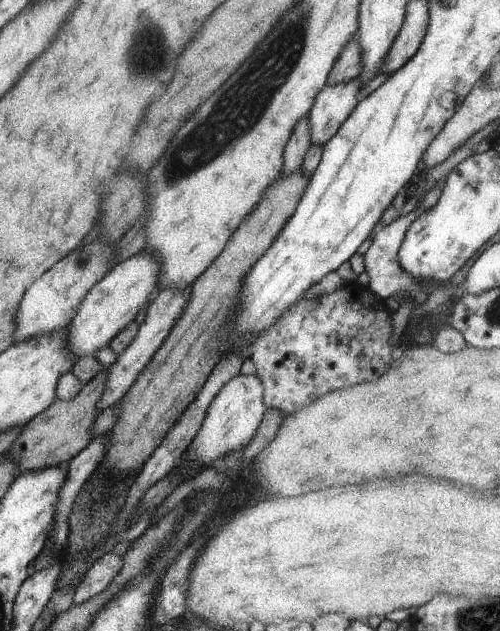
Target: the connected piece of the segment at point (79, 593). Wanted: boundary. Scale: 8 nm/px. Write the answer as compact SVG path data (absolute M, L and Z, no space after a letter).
M113 552L105 553L103 557L97 559L93 567L89 567L89 573L85 573L83 581L77 585L71 605L83 605L104 591L113 581L113 577L121 572L121 567L123 567L121 556Z

